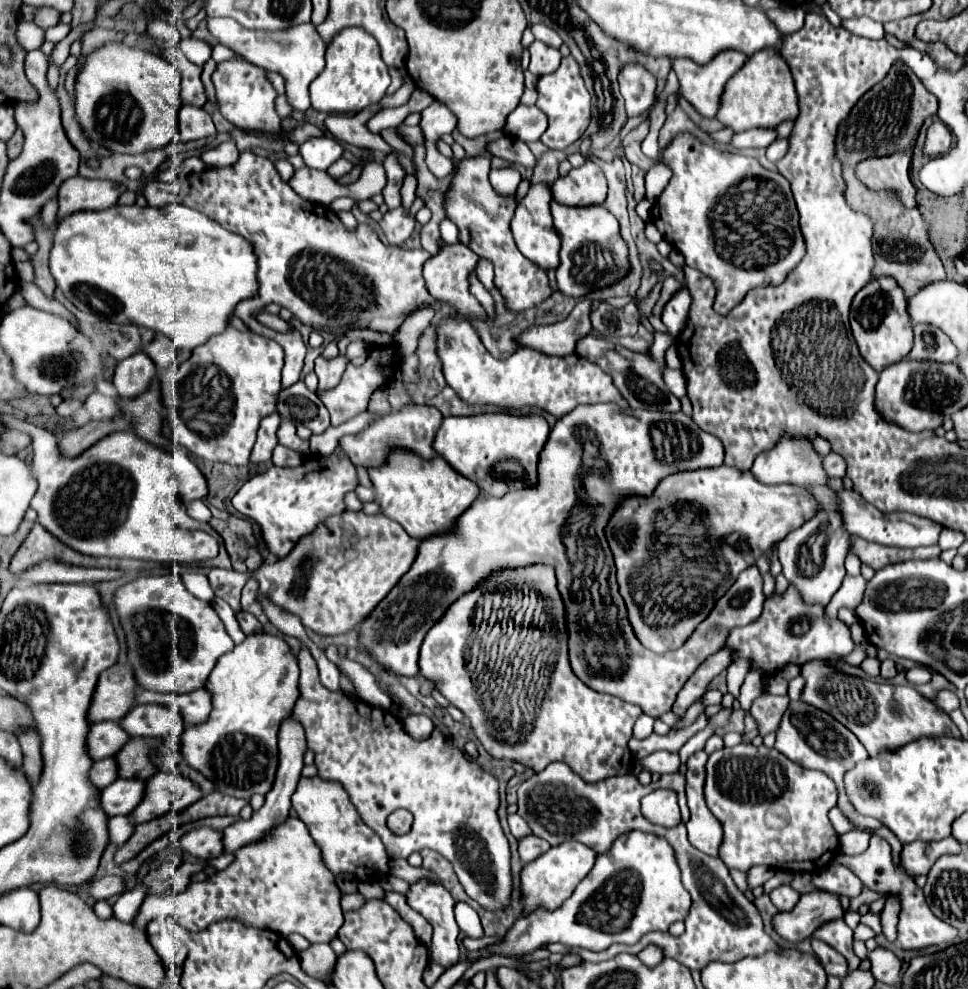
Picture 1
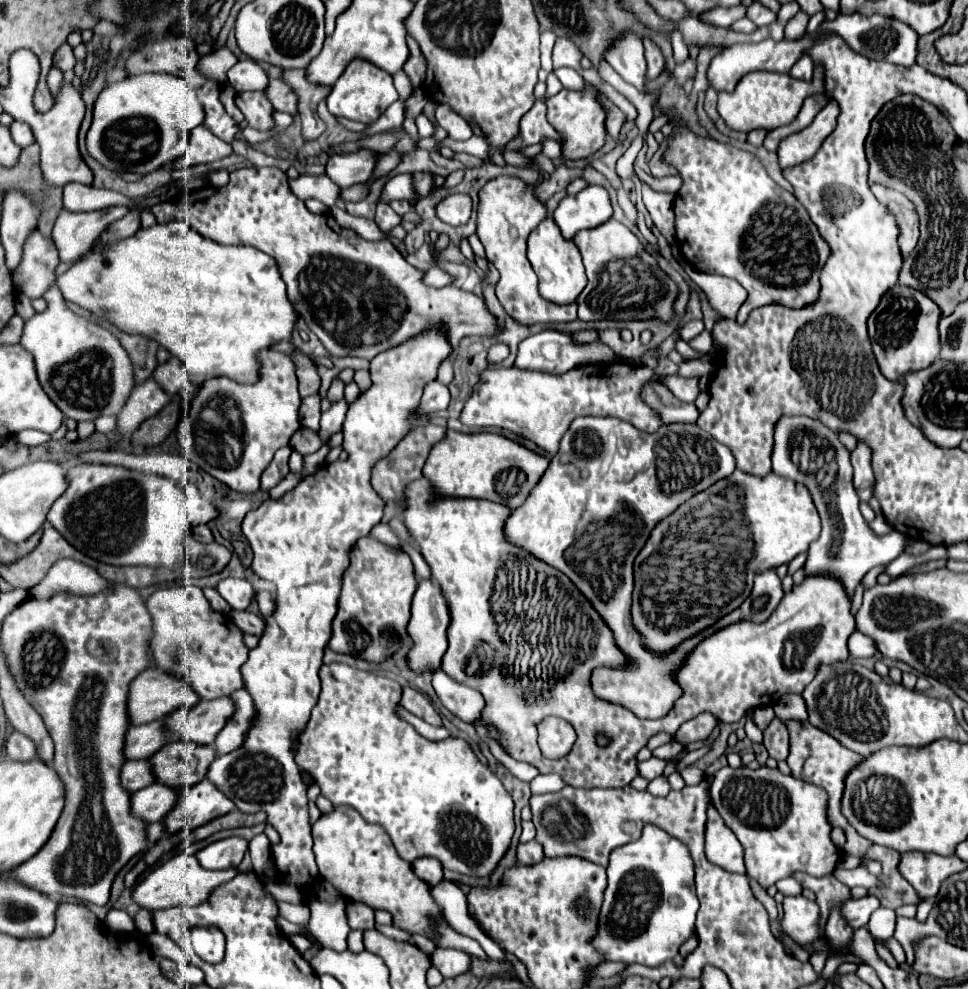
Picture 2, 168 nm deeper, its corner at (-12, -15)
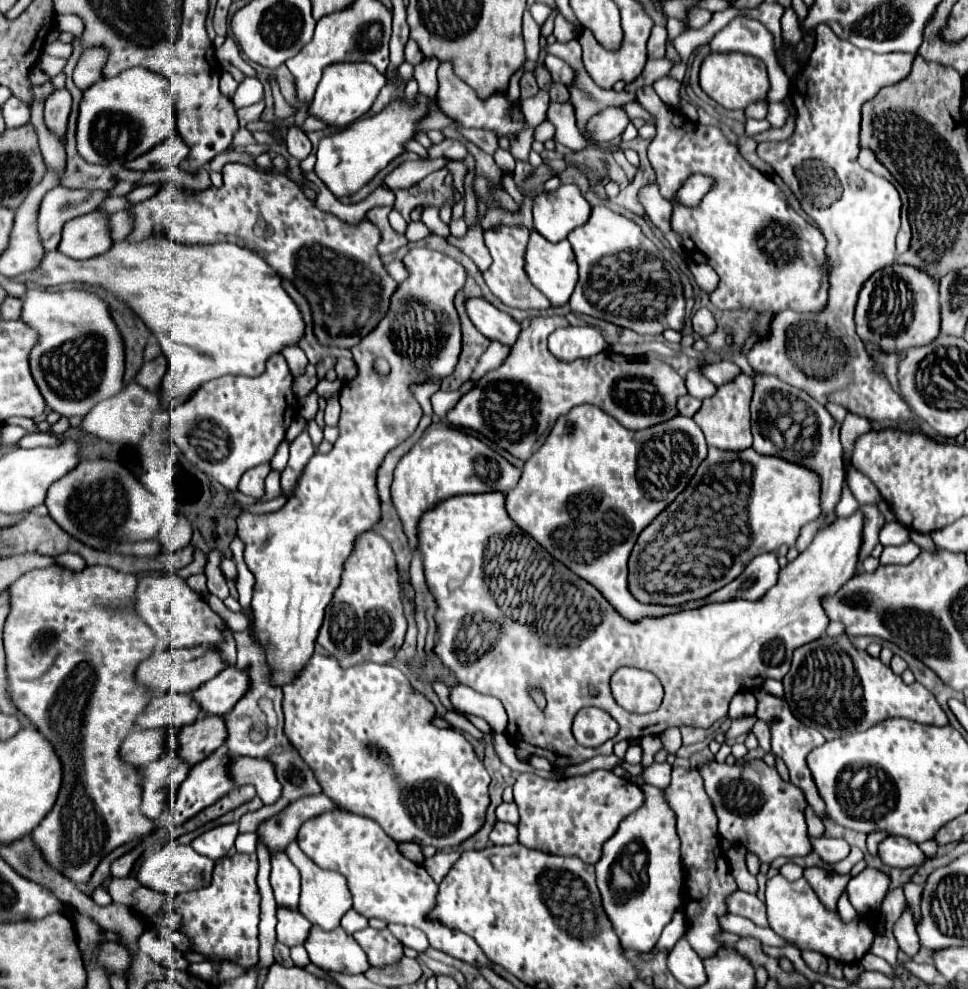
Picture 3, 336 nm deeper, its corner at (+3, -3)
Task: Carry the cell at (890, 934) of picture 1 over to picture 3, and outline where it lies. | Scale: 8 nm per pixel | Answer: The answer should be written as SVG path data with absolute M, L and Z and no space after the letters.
M903 836L885 838L877 848L877 856L881 858L883 864L891 868L909 868L925 860L919 846L913 844L911 840L905 840Z

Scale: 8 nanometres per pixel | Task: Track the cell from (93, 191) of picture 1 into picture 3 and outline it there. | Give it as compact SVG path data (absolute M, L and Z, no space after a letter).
M63 186L49 190L43 196L37 214L37 232L43 248L57 250L63 224L71 218L93 212L105 198L107 192L101 190L69 190Z

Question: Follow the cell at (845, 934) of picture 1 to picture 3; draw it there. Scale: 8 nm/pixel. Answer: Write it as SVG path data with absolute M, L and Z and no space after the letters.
M819 866L813 868L805 868L805 878L809 880L809 884L813 886L813 890L817 892L819 900L827 906L827 908L835 908L837 900L841 896L841 892L845 890L847 882L851 880L849 874L837 874L837 872L827 872Z

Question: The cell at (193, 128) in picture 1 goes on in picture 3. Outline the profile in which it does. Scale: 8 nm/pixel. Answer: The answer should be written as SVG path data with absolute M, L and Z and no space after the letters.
M179 134L167 138L165 142L157 144L153 150L149 150L145 156L139 156L133 162L125 162L125 168L129 170L161 170L179 166L181 160L189 154L189 148L181 140Z

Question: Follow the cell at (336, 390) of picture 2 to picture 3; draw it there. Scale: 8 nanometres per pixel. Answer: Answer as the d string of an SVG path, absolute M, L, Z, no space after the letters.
M311 392L309 396L305 396L305 398L299 400L299 404L301 404L301 416L303 416L307 422L313 420L319 410L318 399L319 396L317 396L317 392Z

